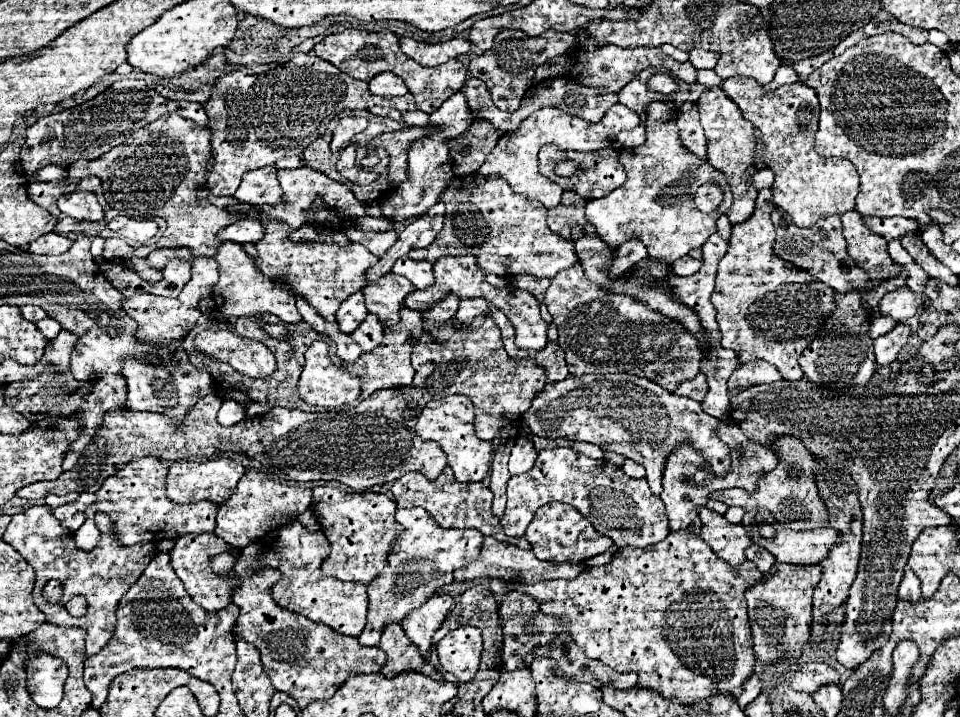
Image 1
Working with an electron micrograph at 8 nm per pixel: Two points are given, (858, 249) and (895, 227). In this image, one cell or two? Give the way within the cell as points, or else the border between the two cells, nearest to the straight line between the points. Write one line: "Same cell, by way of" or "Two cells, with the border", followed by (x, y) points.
Two cells, with the border (863, 218), (862, 221), (866, 225), (868, 225), (868, 227), (872, 231), (874, 231), (876, 235), (882, 235), (882, 237), (885, 237), (888, 243)

